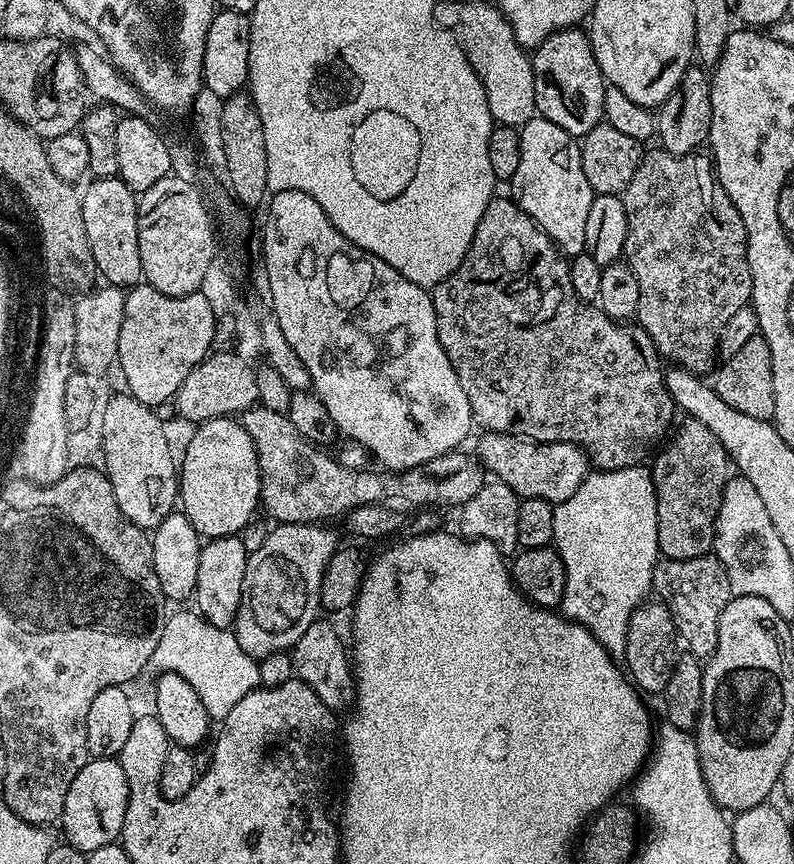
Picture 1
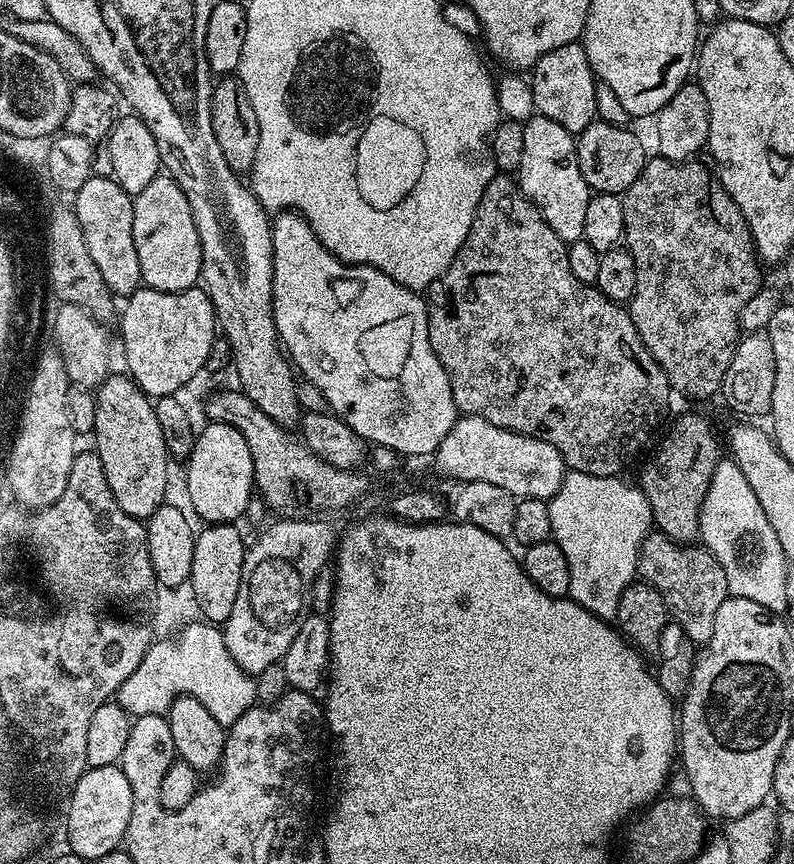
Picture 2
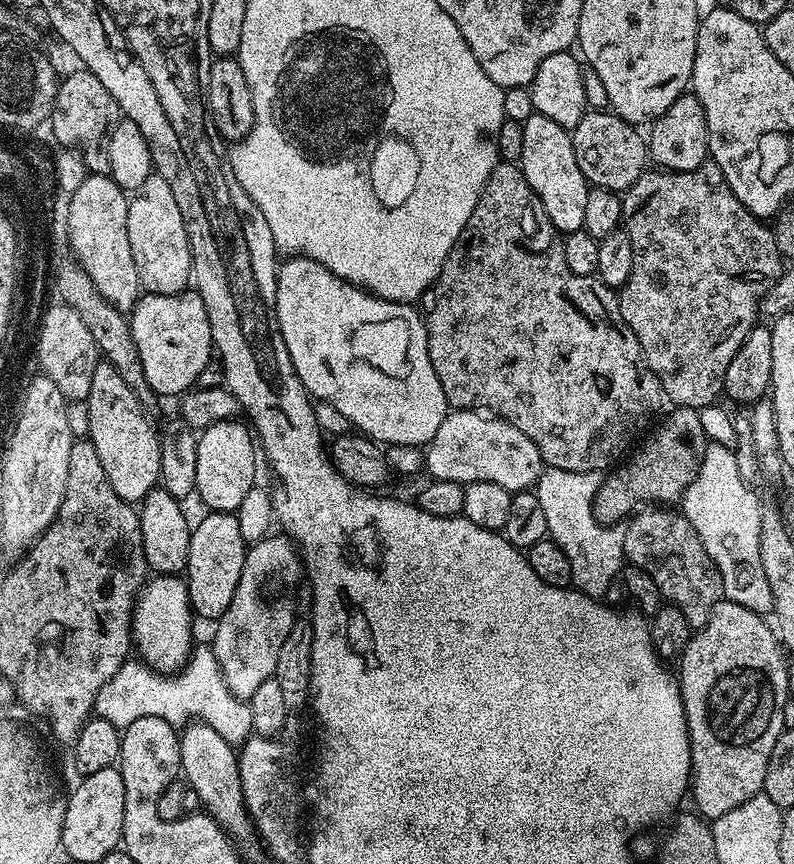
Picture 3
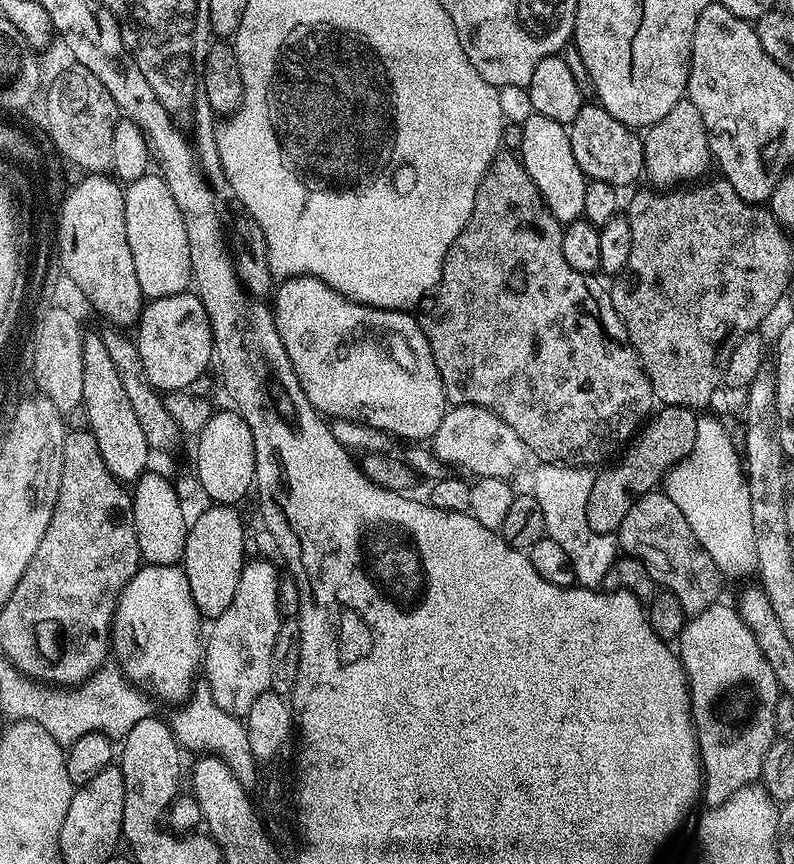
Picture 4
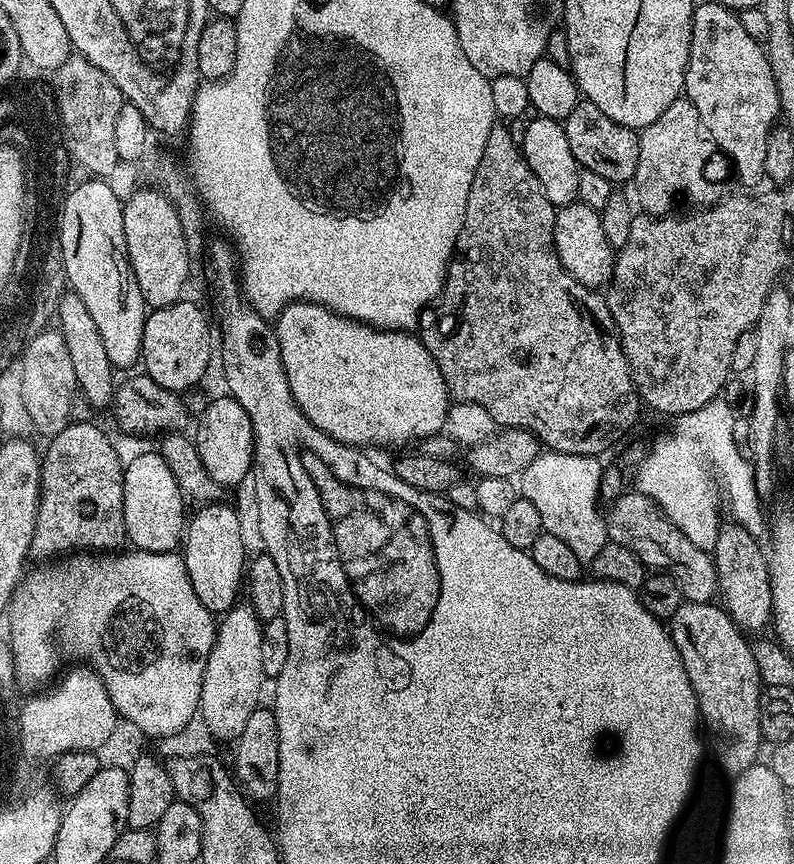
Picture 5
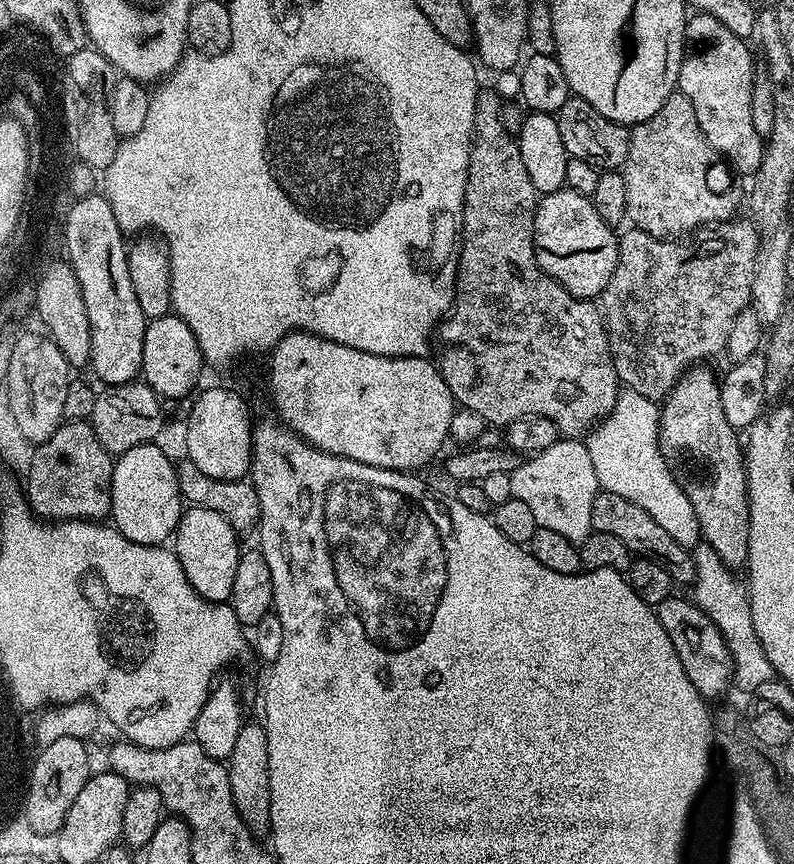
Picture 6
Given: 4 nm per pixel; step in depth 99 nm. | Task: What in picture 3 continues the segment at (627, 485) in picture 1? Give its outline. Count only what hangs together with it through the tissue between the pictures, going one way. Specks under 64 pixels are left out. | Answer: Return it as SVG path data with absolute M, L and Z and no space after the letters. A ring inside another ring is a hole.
M548 468L540 473L534 485L538 502L546 514L548 536L570 558L572 584L576 591L584 592L593 598L604 598L608 587L617 583L626 564L624 554L624 528L605 526L595 520L592 513L592 499L601 484L599 472L571 472Z

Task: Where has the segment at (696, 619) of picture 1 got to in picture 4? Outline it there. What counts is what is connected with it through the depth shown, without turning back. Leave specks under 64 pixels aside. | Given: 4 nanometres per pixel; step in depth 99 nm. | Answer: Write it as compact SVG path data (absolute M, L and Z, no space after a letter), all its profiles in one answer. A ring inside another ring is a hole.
M662 490L641 494L622 518L618 531L618 544L627 555L636 557L648 567L648 573L656 577L661 589L672 592L682 602L689 617L697 616L711 604L717 603L720 596L720 567L702 550L694 530L686 523L682 510L670 502Z

